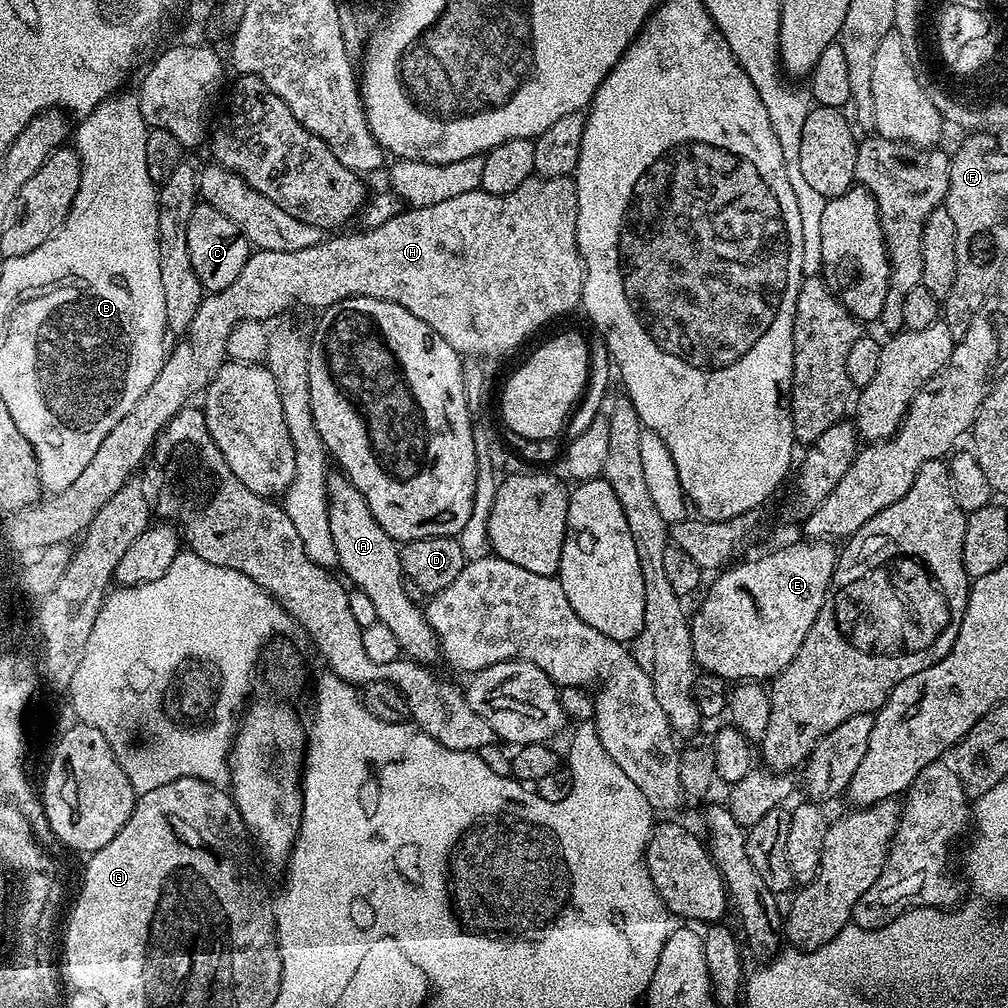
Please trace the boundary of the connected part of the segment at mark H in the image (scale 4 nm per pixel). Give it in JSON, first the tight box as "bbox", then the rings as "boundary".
{"bbox":[24,174,584,546],"boundary":[[[533,174],[530,178],[526,178],[526,182],[522,182],[522,186],[518,186],[518,190],[510,190],[510,194],[499,196],[498,194],[477,190],[470,194],[461,194],[458,197],[449,198],[447,202],[438,202],[434,206],[409,207],[380,226],[364,228],[359,230],[360,232],[345,231],[343,234],[332,234],[321,241],[320,244],[314,245],[310,249],[303,249],[301,252],[253,251],[249,255],[246,266],[242,266],[242,274],[238,274],[238,278],[234,278],[234,282],[230,282],[230,286],[226,286],[226,290],[209,292],[205,295],[204,300],[198,306],[198,314],[194,314],[194,322],[190,322],[188,327],[186,333],[188,344],[180,344],[173,352],[171,349],[167,353],[162,370],[158,370],[158,378],[154,378],[154,382],[150,385],[150,390],[146,390],[146,394],[142,394],[142,398],[138,398],[134,410],[130,410],[130,414],[126,414],[126,418],[122,418],[118,422],[118,426],[114,426],[114,430],[110,430],[110,434],[106,434],[106,438],[102,438],[102,446],[98,446],[98,450],[94,453],[94,458],[90,458],[86,470],[82,470],[82,474],[78,474],[78,478],[74,478],[74,482],[70,482],[70,486],[66,486],[66,490],[49,495],[47,497],[49,500],[44,498],[32,505],[31,509],[38,514],[38,524],[28,524],[28,528],[24,528],[24,536],[28,536],[34,544],[39,544],[39,546],[54,546],[56,543],[67,544],[75,541],[83,533],[84,529],[90,526],[94,514],[98,514],[98,510],[102,510],[102,506],[106,506],[106,502],[110,502],[110,498],[114,498],[114,494],[118,494],[118,490],[122,490],[122,486],[127,480],[131,480],[137,475],[136,467],[147,456],[150,456],[155,442],[160,437],[164,427],[189,402],[195,401],[192,399],[196,395],[197,399],[207,389],[209,382],[212,381],[212,375],[226,363],[226,338],[230,338],[230,330],[234,330],[234,326],[238,326],[238,322],[243,320],[268,322],[271,316],[276,316],[279,312],[286,311],[295,300],[300,304],[309,304],[310,307],[316,308],[315,310],[323,310],[329,308],[331,304],[348,300],[352,296],[365,296],[366,298],[389,300],[406,310],[410,310],[410,314],[414,314],[414,318],[422,318],[422,322],[426,322],[426,326],[430,326],[430,330],[434,330],[439,336],[446,338],[446,342],[450,342],[452,349],[460,353],[461,357],[485,358],[484,356],[504,356],[507,352],[514,351],[531,332],[538,331],[543,324],[550,323],[555,316],[566,315],[575,304],[577,307],[581,303],[580,295],[584,289],[584,259],[581,258],[578,250],[577,226],[578,194],[576,193],[575,179],[572,176],[546,178],[545,176]]]}

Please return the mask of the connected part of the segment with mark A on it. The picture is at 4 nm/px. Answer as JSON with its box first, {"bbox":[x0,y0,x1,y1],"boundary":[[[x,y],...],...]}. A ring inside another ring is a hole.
{"bbox":[328,470,441,665],"boundary":[[[339,470],[333,471],[328,477],[328,509],[330,535],[334,537],[338,568],[356,583],[353,585],[366,594],[366,598],[370,598],[378,613],[379,623],[386,625],[394,633],[394,638],[398,638],[401,653],[419,664],[435,665],[435,660],[441,659],[440,643],[425,609],[406,594],[400,544],[390,534],[386,534],[382,526],[378,526],[378,518],[374,518],[374,514],[370,514],[370,506],[366,506],[366,498],[358,494],[356,487]]]}

